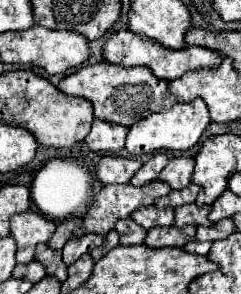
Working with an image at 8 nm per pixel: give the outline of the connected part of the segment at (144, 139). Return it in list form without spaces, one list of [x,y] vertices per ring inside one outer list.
[[[200,97],[194,99],[192,103],[176,103],[172,109],[152,113],[150,117],[134,123],[126,137],[126,151],[130,155],[142,155],[142,153],[154,153],[162,149],[172,149],[172,151],[192,149],[200,141],[202,133],[208,129],[210,123],[212,119],[210,119],[208,107]]]

